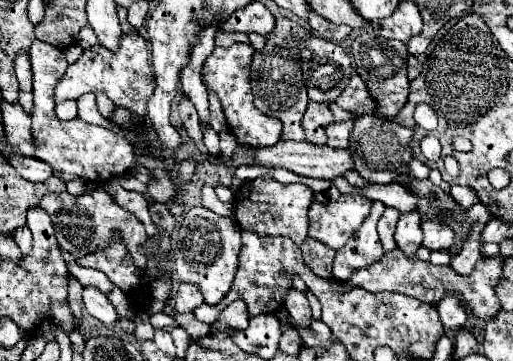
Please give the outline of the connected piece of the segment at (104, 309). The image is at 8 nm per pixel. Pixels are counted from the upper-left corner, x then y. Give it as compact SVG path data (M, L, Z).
M84 287L84 307L86 311L100 319L104 325L114 325L118 321L118 313L114 309L114 305L108 301L108 297L98 289L98 287Z

